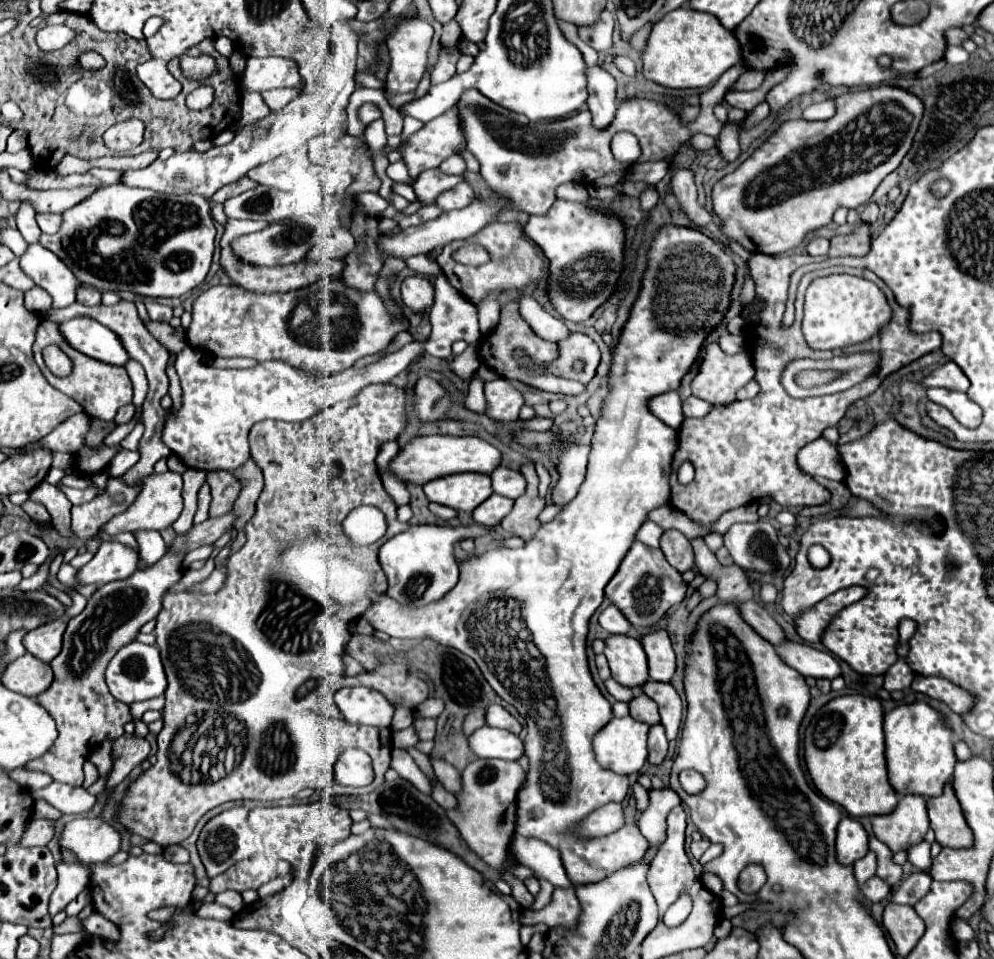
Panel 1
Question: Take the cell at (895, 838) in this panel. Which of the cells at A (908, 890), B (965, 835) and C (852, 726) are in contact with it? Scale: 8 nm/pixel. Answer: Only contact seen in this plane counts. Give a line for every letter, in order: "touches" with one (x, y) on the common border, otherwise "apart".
A: apart
B: touches (927, 813)
C: touches (887, 813)

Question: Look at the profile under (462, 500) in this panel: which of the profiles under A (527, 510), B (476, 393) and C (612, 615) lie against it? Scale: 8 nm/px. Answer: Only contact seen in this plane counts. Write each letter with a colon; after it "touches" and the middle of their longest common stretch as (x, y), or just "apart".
A: apart
B: apart
C: apart

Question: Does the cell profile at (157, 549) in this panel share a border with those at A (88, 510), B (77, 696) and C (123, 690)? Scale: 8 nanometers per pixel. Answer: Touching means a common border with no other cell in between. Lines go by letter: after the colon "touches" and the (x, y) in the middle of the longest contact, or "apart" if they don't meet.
A: apart
B: touches (160, 560)
C: apart

